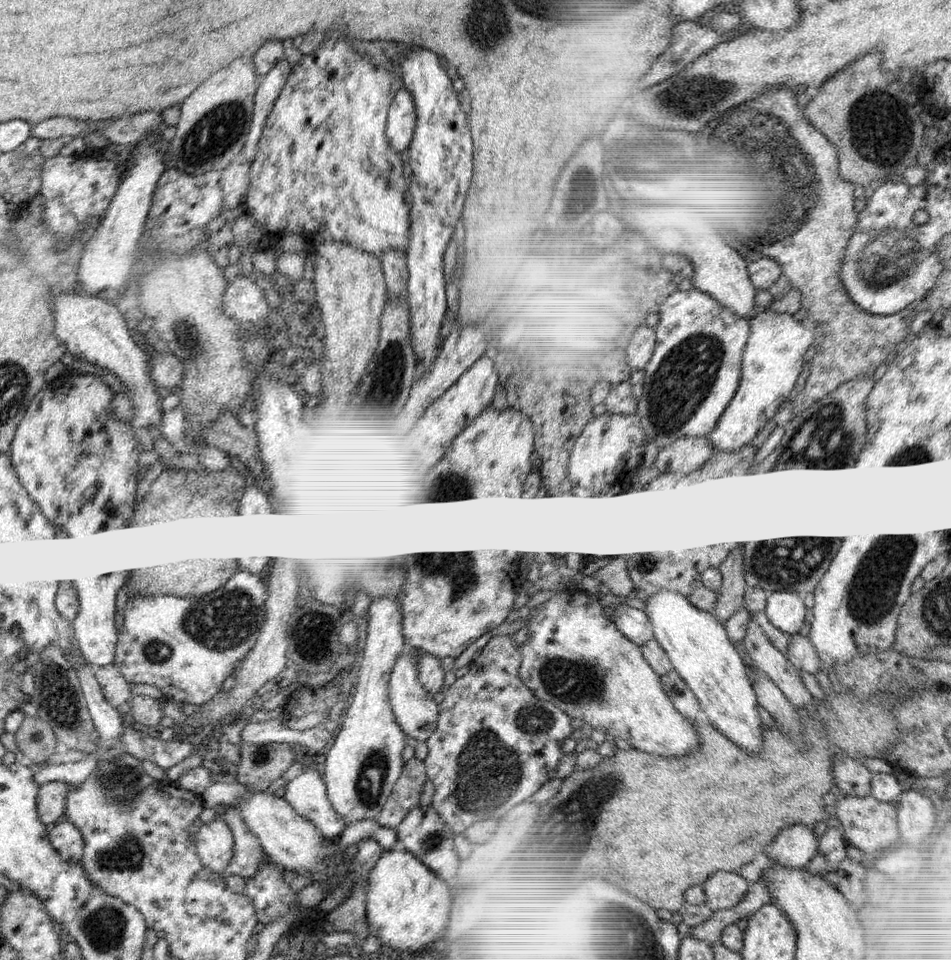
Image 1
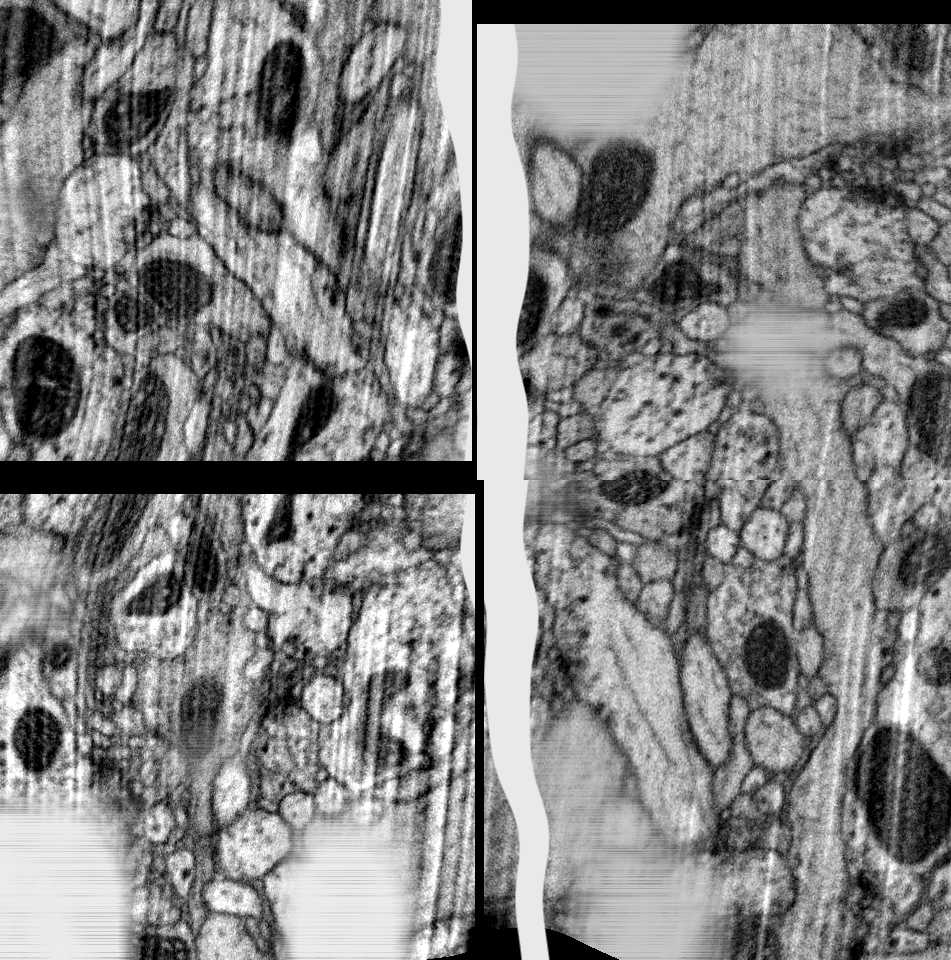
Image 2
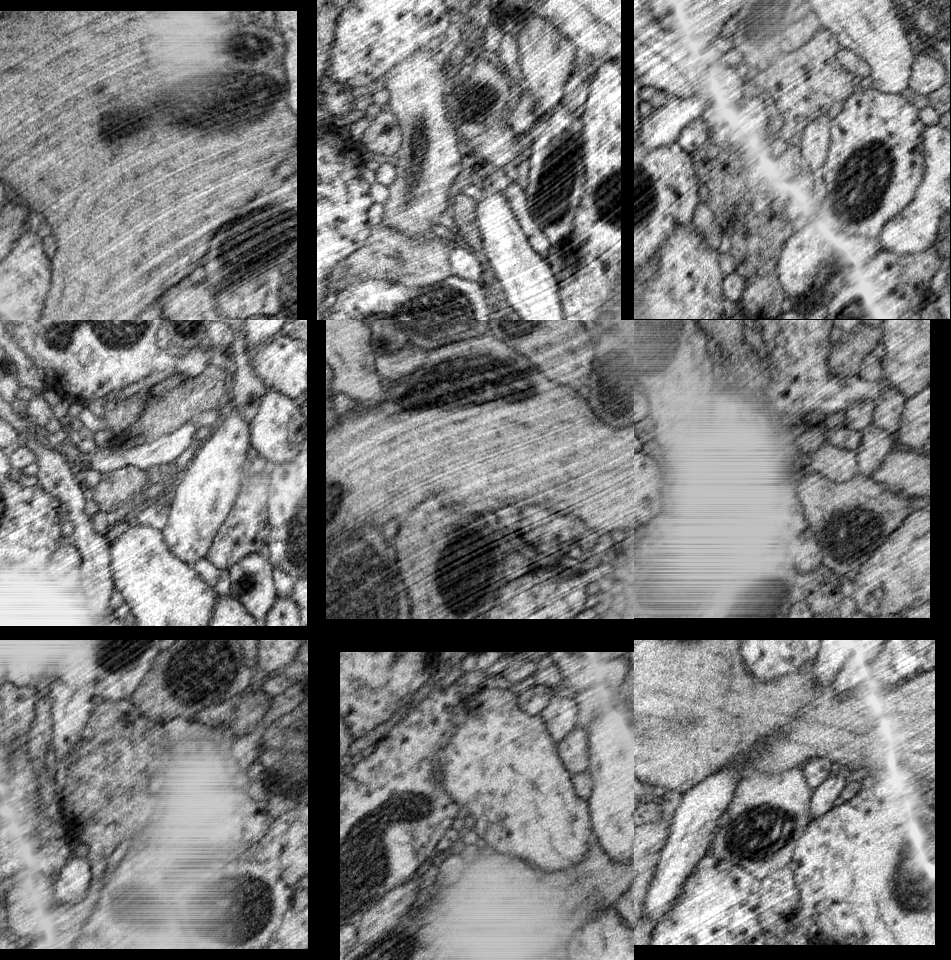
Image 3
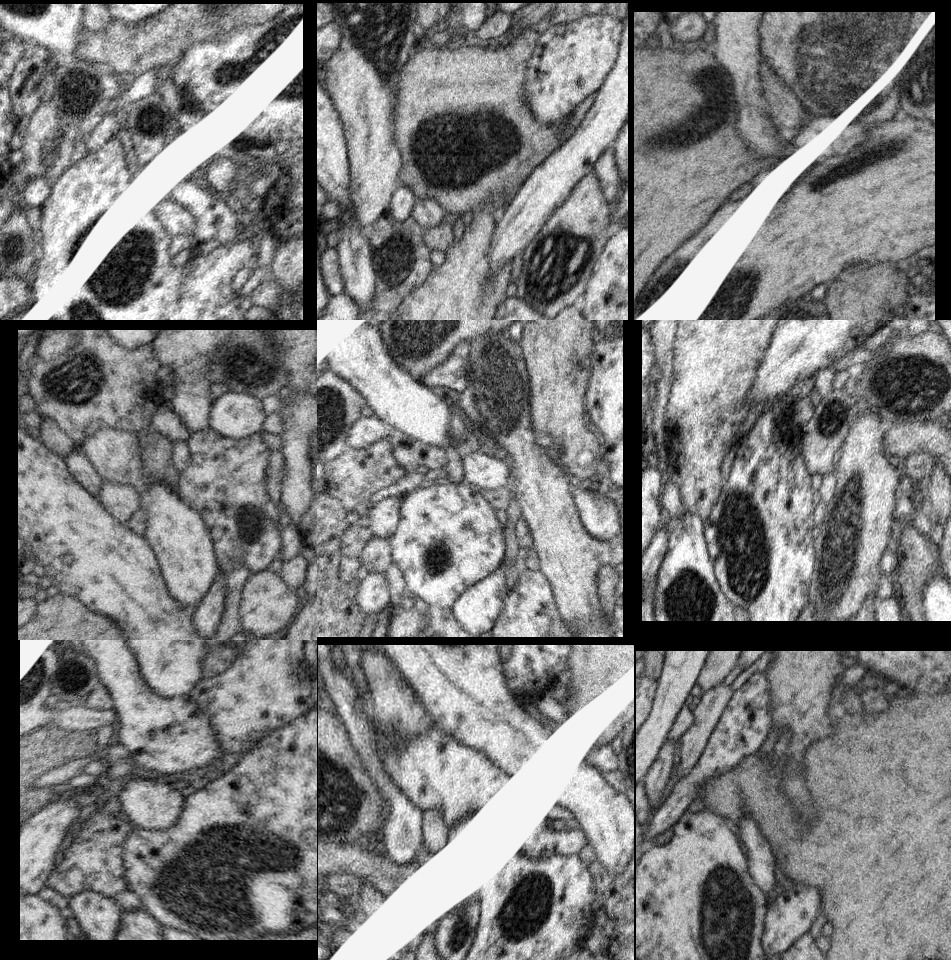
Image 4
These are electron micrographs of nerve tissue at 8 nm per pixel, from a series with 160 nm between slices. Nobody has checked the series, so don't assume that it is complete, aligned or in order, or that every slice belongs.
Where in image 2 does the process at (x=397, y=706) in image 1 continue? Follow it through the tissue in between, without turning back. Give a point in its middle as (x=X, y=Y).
(x=323, y=698)

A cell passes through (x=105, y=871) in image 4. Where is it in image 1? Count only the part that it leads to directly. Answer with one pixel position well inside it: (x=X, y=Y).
(x=408, y=793)

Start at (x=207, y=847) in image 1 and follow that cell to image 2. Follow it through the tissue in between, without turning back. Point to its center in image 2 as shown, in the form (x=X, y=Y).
(x=159, y=822)

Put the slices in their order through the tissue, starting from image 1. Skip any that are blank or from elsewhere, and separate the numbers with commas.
1, 3, 4, 2

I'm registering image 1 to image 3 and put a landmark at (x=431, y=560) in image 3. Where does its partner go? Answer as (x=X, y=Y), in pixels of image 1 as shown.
(x=856, y=135)

